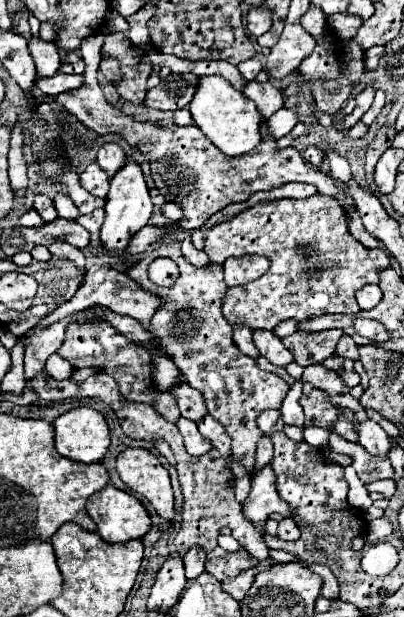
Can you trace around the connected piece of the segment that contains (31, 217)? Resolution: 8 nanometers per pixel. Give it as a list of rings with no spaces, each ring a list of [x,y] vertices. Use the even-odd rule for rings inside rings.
[[[29,209],[29,211],[25,211],[25,213],[19,217],[19,225],[39,227],[39,225],[43,225],[43,219],[39,217],[39,213],[37,213],[35,209]]]

